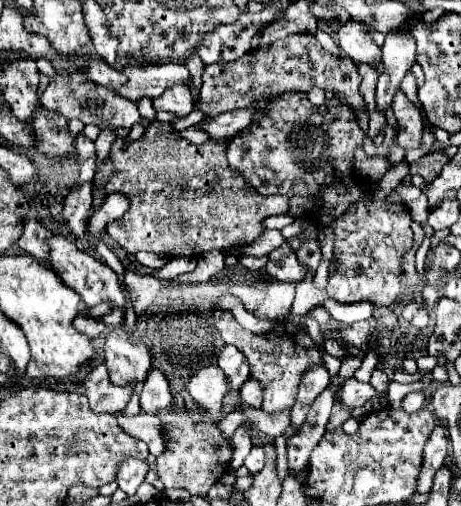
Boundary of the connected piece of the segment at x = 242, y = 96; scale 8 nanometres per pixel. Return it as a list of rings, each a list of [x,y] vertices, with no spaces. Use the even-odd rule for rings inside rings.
[[[290,34],[285,39],[276,41],[270,49],[254,49],[244,53],[236,61],[206,67],[202,79],[204,85],[195,108],[202,110],[204,117],[254,105],[262,95],[308,91],[312,87],[338,91],[338,99],[342,99],[342,103],[350,105],[354,111],[364,107],[364,99],[358,93],[362,77],[358,73],[356,63],[334,59],[328,51],[320,47],[320,43],[312,34]]]

